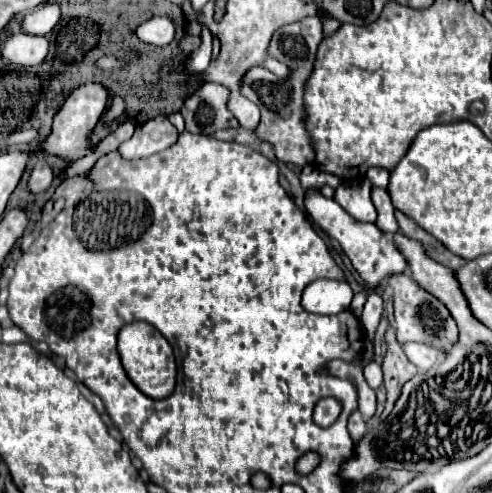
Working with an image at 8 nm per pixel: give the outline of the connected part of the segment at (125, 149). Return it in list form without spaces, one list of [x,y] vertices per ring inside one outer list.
[[[154,117],[138,125],[132,139],[124,141],[118,151],[124,159],[148,157],[172,147],[178,141],[176,127],[166,117]]]

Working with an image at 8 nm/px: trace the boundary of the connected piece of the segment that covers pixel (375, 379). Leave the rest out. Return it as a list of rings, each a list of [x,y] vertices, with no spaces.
[[[371,362],[363,371],[364,377],[368,385],[377,390],[383,383],[383,373],[380,364]]]

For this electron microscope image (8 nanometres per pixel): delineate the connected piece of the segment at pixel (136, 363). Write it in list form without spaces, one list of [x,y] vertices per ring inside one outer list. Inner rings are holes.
[[[130,323],[118,333],[118,353],[132,383],[151,399],[161,400],[172,395],[176,385],[176,361],[170,343],[150,323]]]

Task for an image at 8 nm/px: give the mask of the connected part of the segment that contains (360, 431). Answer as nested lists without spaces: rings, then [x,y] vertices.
[[[354,411],[354,413],[350,415],[350,419],[348,419],[348,431],[350,431],[350,437],[354,439],[354,443],[360,441],[360,437],[364,437],[364,433],[366,433],[366,423],[364,423],[360,411]]]

